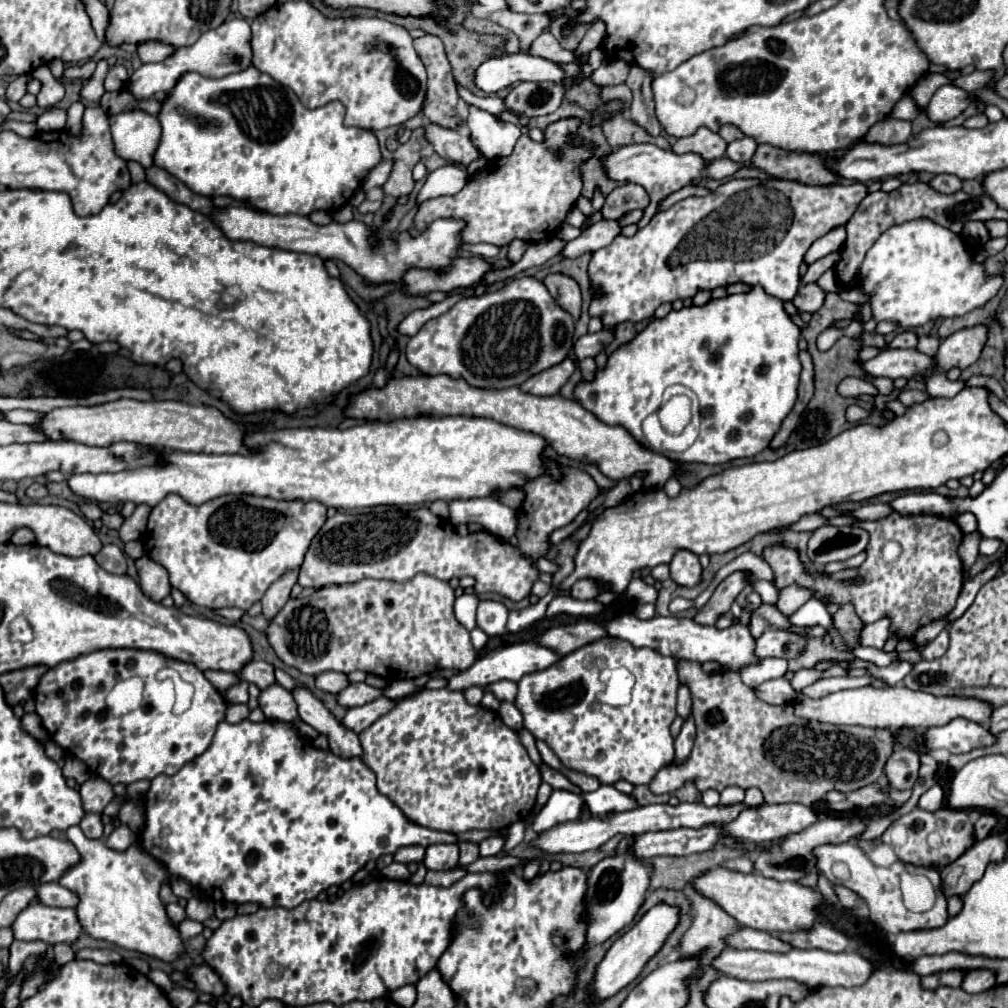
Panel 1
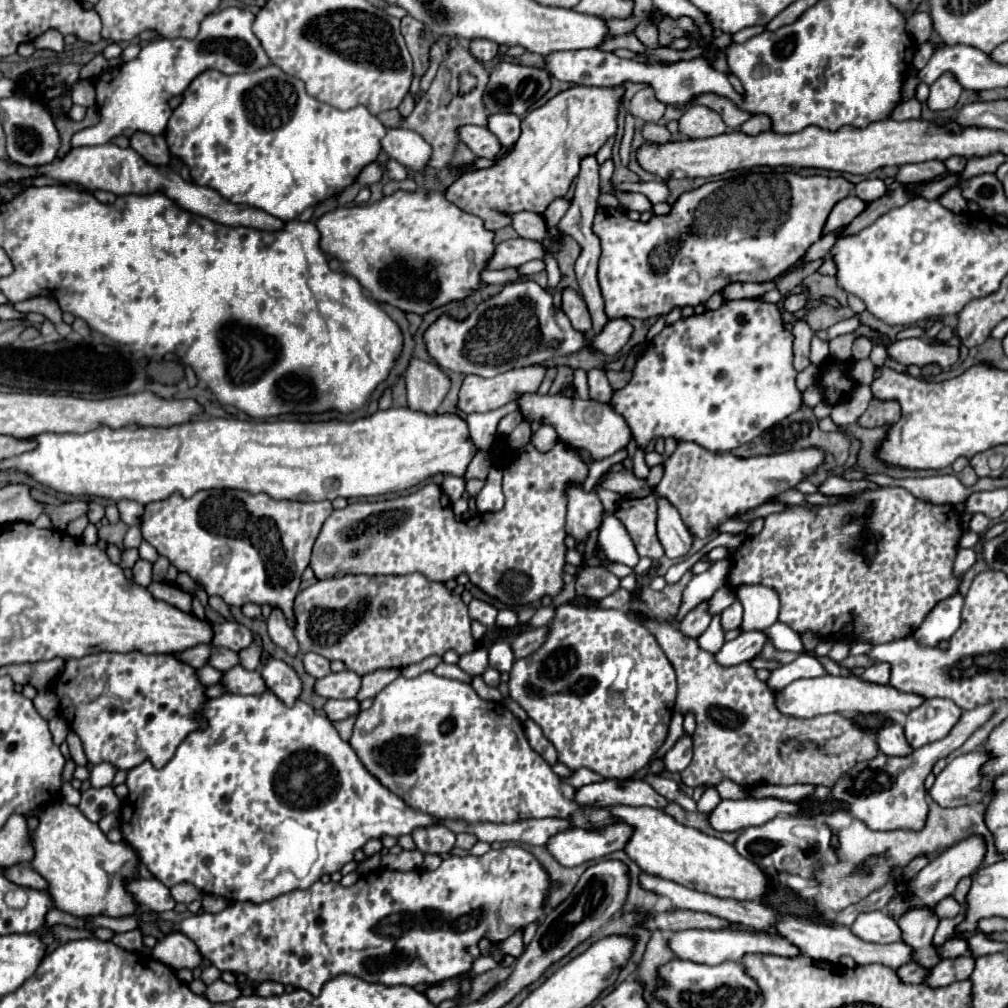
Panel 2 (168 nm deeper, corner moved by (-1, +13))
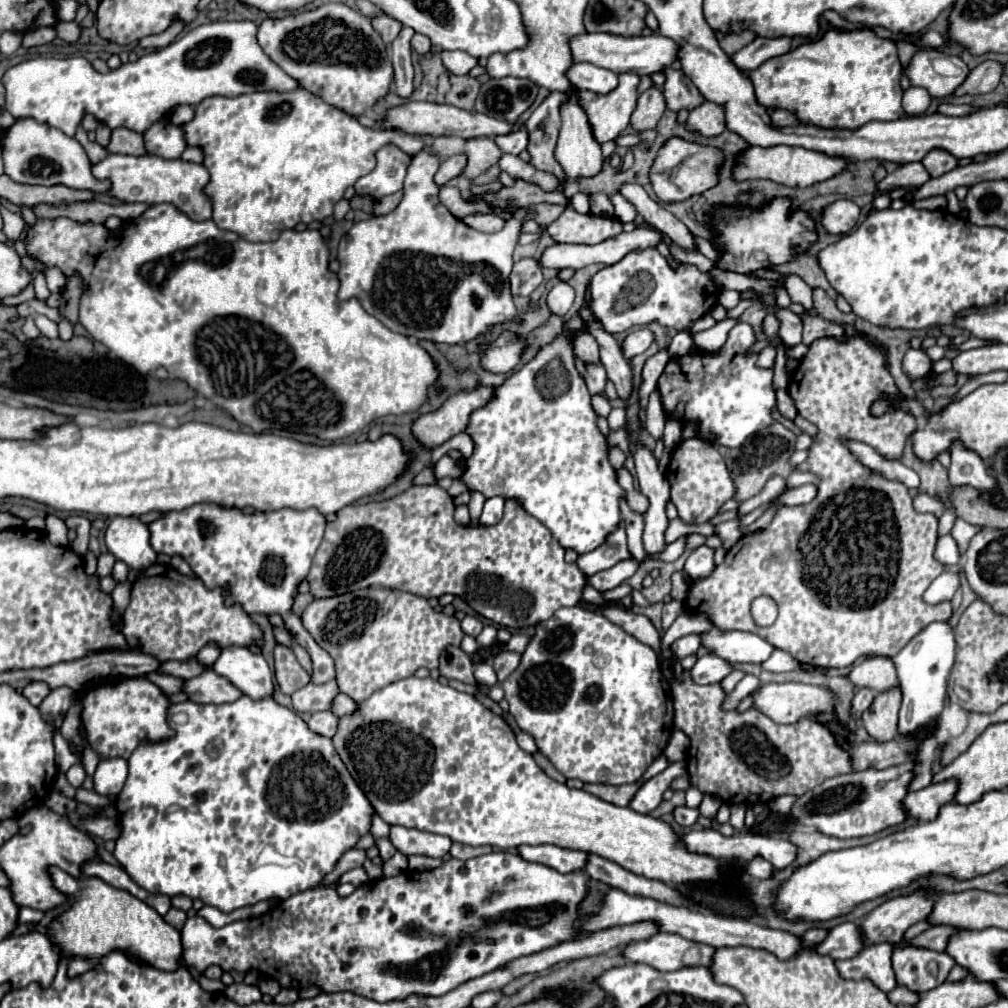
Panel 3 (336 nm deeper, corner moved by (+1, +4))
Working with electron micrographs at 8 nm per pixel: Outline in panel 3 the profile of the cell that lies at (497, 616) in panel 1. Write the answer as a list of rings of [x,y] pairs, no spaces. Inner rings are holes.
[[[466,616],[460,624],[462,624],[462,632],[470,634],[470,636],[478,636],[480,630],[482,630],[482,622],[478,618],[474,618],[474,616]]]

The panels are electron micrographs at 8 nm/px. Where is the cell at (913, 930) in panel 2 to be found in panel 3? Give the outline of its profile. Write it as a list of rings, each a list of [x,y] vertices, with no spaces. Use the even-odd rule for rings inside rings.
[[[904,946],[894,950],[892,964],[898,986],[904,986],[912,992],[928,992],[946,980],[948,972],[954,966],[954,960],[942,952]],[[932,962],[936,964],[936,974],[928,970]]]

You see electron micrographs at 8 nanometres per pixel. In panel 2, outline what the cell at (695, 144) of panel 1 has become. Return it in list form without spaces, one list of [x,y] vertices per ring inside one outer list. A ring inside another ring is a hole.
[[[692,105],[680,117],[680,133],[686,137],[714,137],[726,131],[720,115],[704,105]]]

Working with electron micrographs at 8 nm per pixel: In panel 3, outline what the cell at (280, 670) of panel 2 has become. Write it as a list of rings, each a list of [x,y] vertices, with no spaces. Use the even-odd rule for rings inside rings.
[[[228,646],[220,652],[212,670],[254,700],[272,696],[272,672],[262,654],[240,646]]]

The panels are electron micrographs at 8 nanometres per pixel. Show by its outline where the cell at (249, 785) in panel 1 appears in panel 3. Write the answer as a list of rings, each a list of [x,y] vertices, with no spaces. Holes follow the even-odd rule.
[[[242,696],[240,700],[232,704],[196,704],[196,702],[180,702],[180,704],[170,704],[168,708],[168,726],[174,730],[172,738],[160,740],[160,742],[150,742],[144,740],[128,758],[128,780],[118,794],[116,808],[120,812],[120,824],[122,824],[122,834],[116,840],[116,850],[114,856],[116,860],[124,866],[124,870],[132,876],[136,884],[146,888],[148,892],[154,894],[166,894],[166,896],[190,896],[190,898],[200,898],[204,904],[216,906],[222,912],[232,912],[242,906],[256,904],[260,900],[270,900],[270,898],[280,898],[286,900],[298,892],[304,892],[308,888],[314,888],[320,884],[320,880],[334,868],[338,858],[356,846],[358,838],[362,834],[370,832],[370,818],[374,814],[372,804],[364,796],[364,792],[356,786],[352,780],[350,772],[342,764],[340,756],[336,754],[332,740],[318,736],[310,732],[306,722],[294,712],[284,706],[280,706],[274,698],[266,700],[250,700],[248,696]],[[272,844],[276,852],[282,856],[296,856],[298,860],[304,862],[304,868],[300,872],[290,872],[290,878],[262,878],[262,874],[254,872],[254,864],[264,850],[264,846]]]

